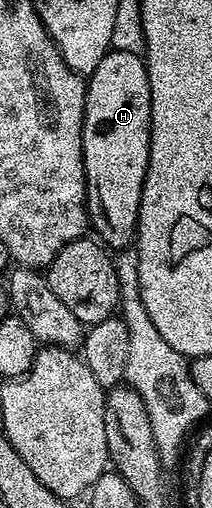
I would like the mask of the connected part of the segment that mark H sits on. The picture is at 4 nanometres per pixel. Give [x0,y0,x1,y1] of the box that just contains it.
[82,50,152,250]

